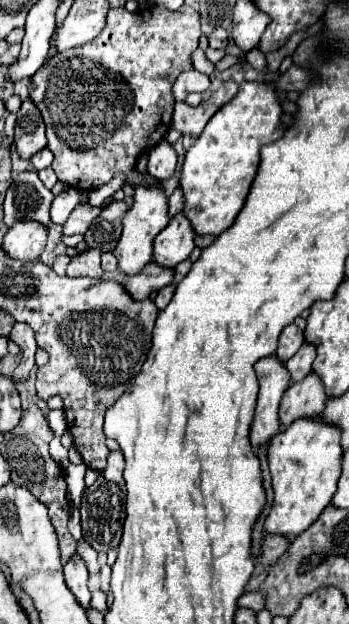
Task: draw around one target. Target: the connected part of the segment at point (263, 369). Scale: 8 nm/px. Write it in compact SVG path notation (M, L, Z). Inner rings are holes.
M274 356L256 362L254 370L260 382L260 394L254 424L250 430L250 442L254 448L260 448L280 432L280 400L290 386L290 376L284 364L280 364L280 360Z

